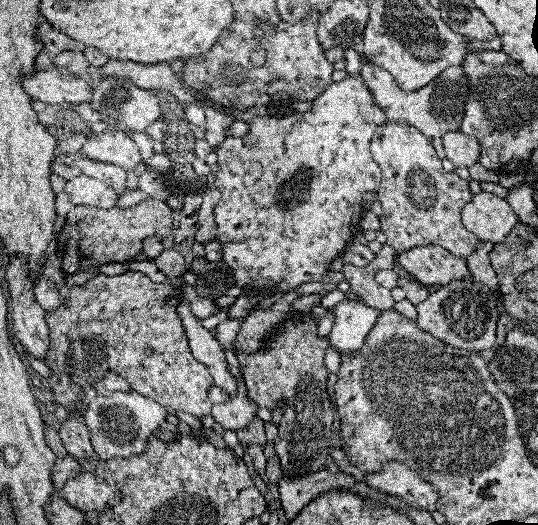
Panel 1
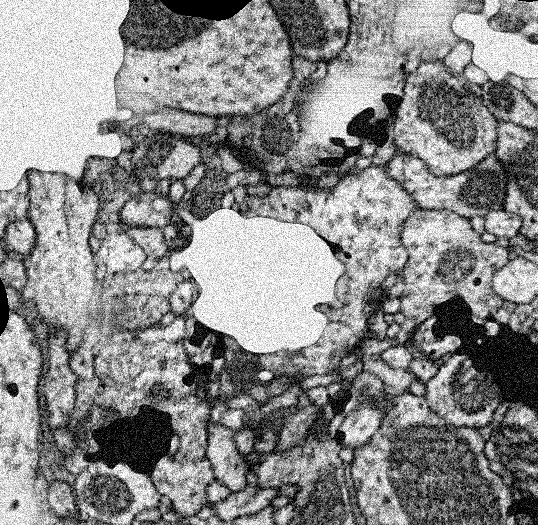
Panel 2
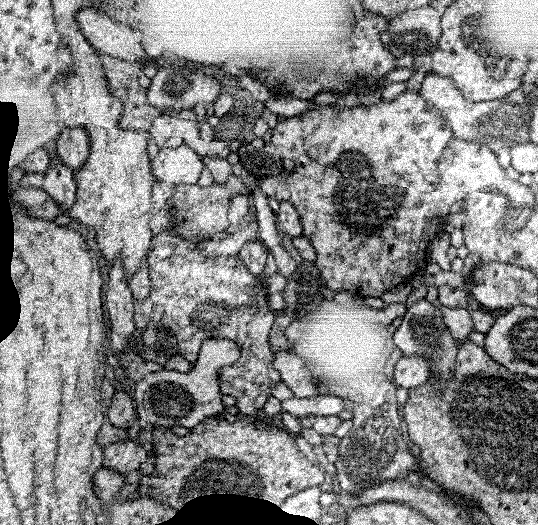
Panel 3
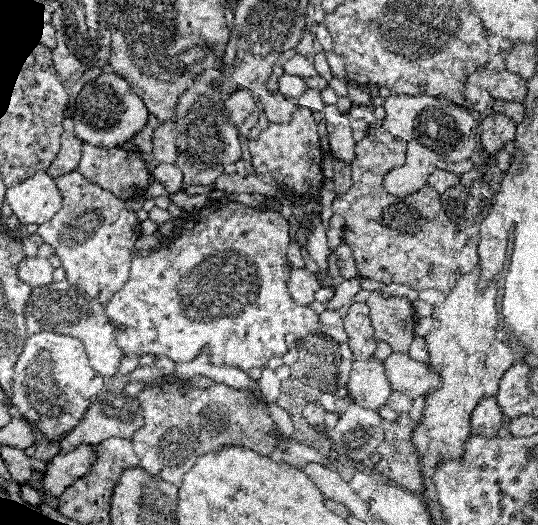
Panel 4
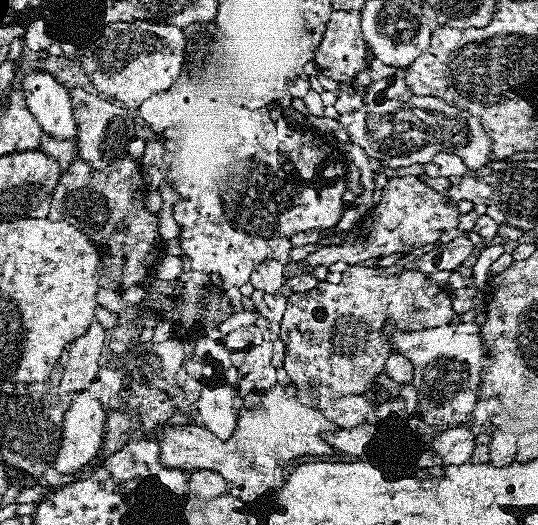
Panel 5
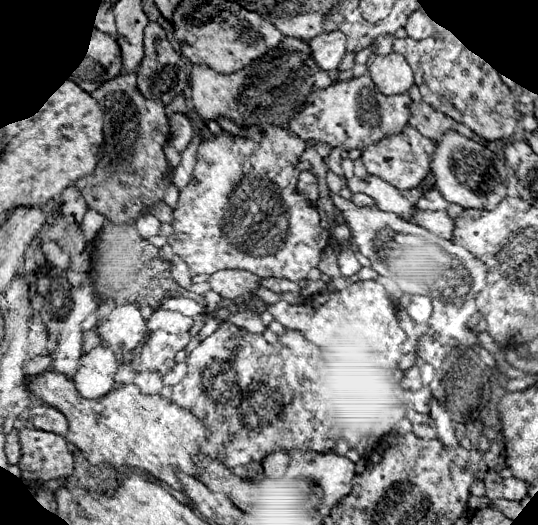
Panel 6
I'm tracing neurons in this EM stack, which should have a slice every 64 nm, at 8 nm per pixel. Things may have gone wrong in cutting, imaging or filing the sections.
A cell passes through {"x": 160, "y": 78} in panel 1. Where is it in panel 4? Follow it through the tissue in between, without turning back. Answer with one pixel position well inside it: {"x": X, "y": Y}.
{"x": 333, "y": 487}

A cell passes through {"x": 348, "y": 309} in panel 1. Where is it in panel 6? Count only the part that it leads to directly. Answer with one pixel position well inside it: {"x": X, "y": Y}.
{"x": 421, "y": 309}

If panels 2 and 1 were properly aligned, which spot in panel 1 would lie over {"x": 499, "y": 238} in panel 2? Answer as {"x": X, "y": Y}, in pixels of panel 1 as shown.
{"x": 458, "y": 165}

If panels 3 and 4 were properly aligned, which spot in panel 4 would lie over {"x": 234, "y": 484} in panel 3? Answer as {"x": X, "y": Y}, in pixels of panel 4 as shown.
{"x": 408, "y": 26}

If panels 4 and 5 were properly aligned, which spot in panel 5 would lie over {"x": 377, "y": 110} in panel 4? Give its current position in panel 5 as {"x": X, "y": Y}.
{"x": 456, "y": 320}

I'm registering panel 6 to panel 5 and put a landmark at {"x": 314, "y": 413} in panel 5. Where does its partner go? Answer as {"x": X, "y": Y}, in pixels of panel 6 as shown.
{"x": 173, "y": 446}

